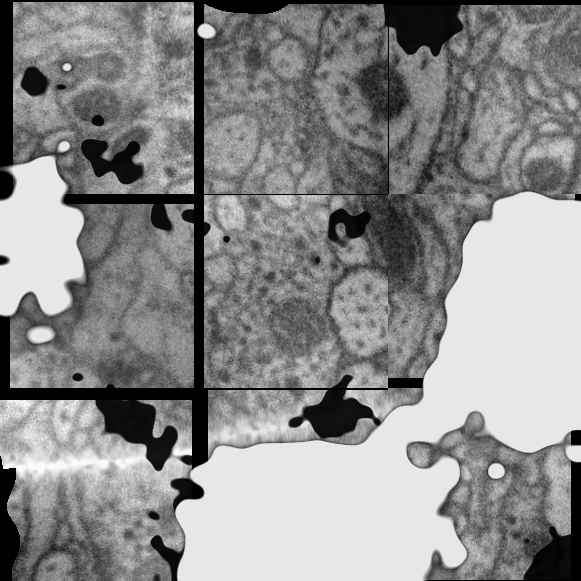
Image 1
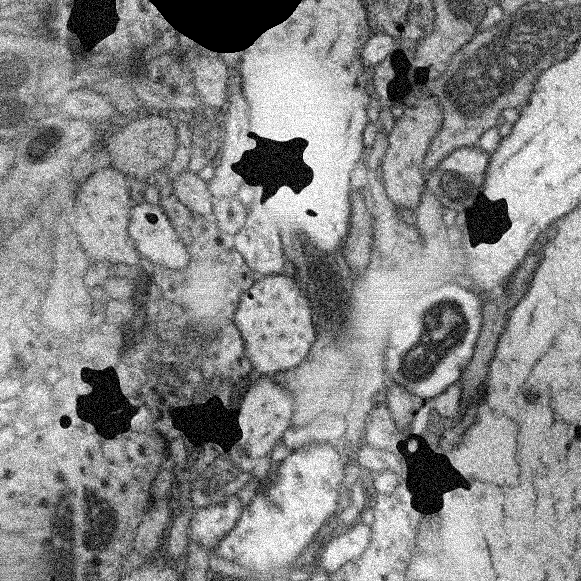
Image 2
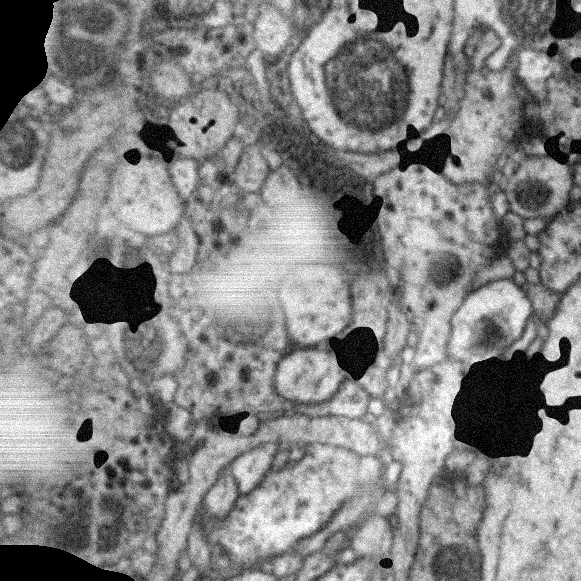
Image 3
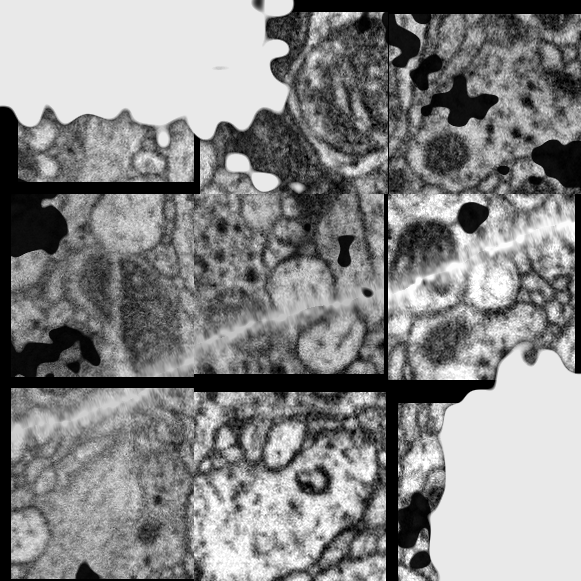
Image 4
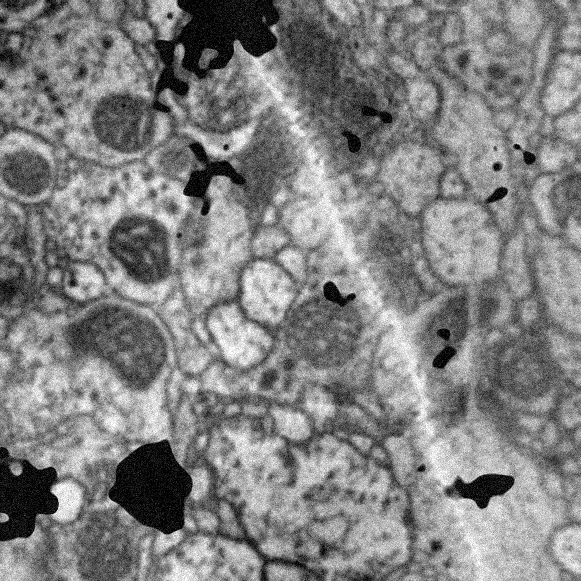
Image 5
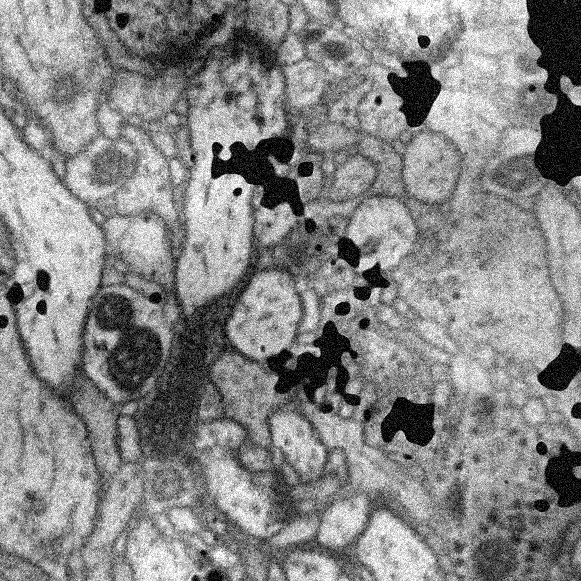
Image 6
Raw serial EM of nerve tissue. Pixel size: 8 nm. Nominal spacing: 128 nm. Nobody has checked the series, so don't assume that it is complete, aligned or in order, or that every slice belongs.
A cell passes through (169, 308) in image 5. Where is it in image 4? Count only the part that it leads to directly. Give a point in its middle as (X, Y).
(378, 349)

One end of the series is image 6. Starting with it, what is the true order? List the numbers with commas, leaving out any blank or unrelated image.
6, 2, 1, 3, 4, 5

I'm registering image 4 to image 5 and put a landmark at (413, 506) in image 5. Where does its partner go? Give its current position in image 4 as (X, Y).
(181, 511)

